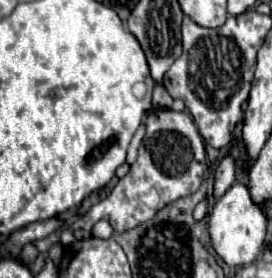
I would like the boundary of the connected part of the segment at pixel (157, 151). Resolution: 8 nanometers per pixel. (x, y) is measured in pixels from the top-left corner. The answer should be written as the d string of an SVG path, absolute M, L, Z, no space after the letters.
M156 108L148 112L144 124L146 136L138 148L138 158L130 166L130 172L118 180L114 190L104 200L94 204L78 222L74 222L74 228L92 230L98 220L106 220L114 232L122 234L150 220L166 204L182 196L190 196L200 188L206 172L206 152L204 140L190 114Z

